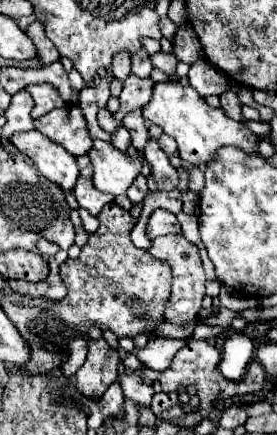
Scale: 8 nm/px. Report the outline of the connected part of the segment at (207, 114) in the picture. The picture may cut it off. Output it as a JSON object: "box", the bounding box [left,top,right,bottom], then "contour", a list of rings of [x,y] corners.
{"box":[142,81,258,165],"contour":[[[164,81],[164,83],[154,83],[152,89],[152,97],[148,101],[148,105],[142,111],[144,119],[148,119],[150,123],[162,127],[162,131],[166,135],[170,135],[176,143],[178,143],[178,155],[180,159],[192,163],[192,165],[204,165],[210,159],[216,157],[216,151],[224,145],[234,145],[244,149],[246,153],[258,153],[258,143],[254,133],[224,115],[222,109],[214,109],[210,107],[204,97],[200,97],[196,93],[194,87],[190,85],[182,85],[180,81]]]}

